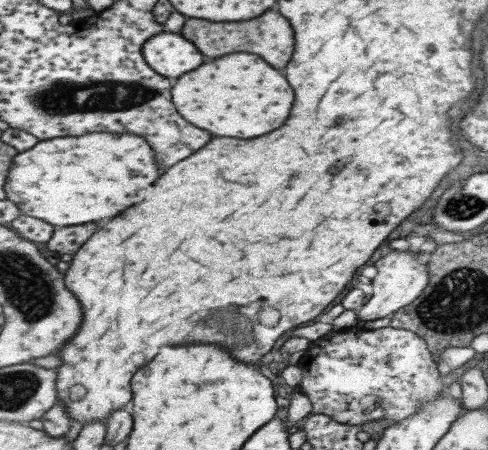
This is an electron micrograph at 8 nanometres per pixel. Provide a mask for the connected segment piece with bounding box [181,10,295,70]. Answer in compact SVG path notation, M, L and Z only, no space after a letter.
M277 10L267 12L267 16L259 16L255 20L247 20L247 22L235 22L235 24L227 24L227 22L209 22L209 20L187 20L183 32L183 36L187 36L187 40L195 40L195 44L199 44L199 50L209 56L209 58L219 58L219 56L227 56L233 52L253 52L263 56L269 64L275 64L275 68L283 70L293 54L295 54L295 32L291 22Z

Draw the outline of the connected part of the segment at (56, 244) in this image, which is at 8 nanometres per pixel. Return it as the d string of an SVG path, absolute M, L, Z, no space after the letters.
M97 224L87 226L58 227L53 239L47 244L48 252L59 254L71 254L77 252L85 242L95 234Z

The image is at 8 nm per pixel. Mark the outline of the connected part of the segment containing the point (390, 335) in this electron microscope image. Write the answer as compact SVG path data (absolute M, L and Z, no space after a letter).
M387 327L361 332L329 331L311 341L298 366L302 368L302 381L298 390L311 399L313 415L325 415L343 424L365 424L379 418L405 420L413 416L421 404L435 400L444 390L439 372L426 347L426 342L410 330Z

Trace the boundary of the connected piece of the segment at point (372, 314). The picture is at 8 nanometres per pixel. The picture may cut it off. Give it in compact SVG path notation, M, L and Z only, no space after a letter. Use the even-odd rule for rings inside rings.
M391 250L376 260L372 265L375 266L377 273L370 280L372 294L369 296L369 300L356 310L357 321L365 323L367 320L379 320L379 318L385 318L386 314L393 314L412 303L427 286L428 274L425 259L426 256L418 251Z

